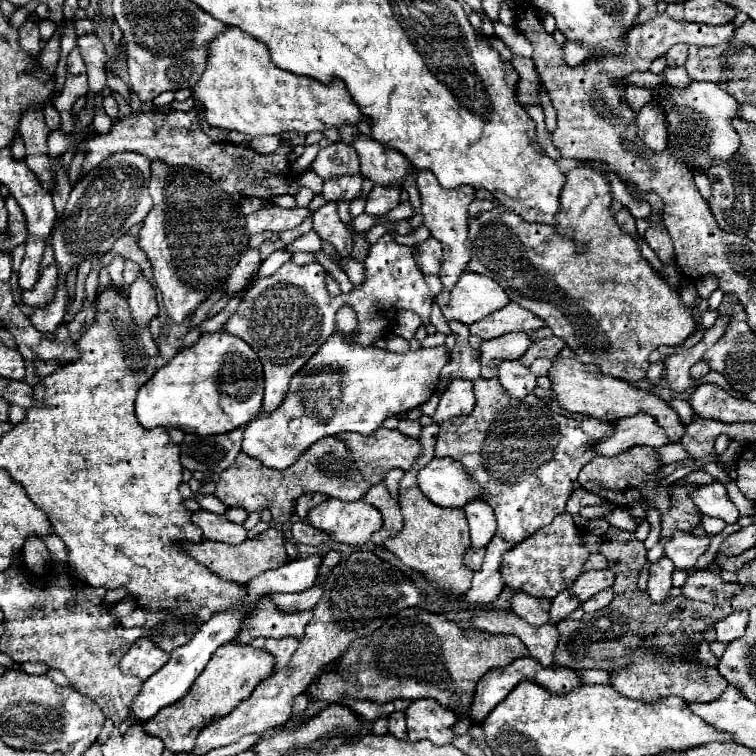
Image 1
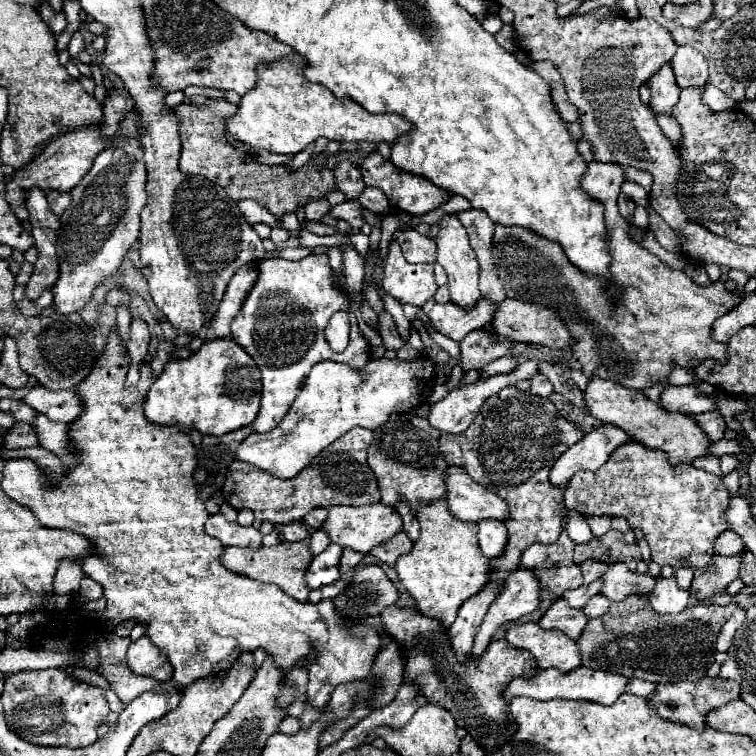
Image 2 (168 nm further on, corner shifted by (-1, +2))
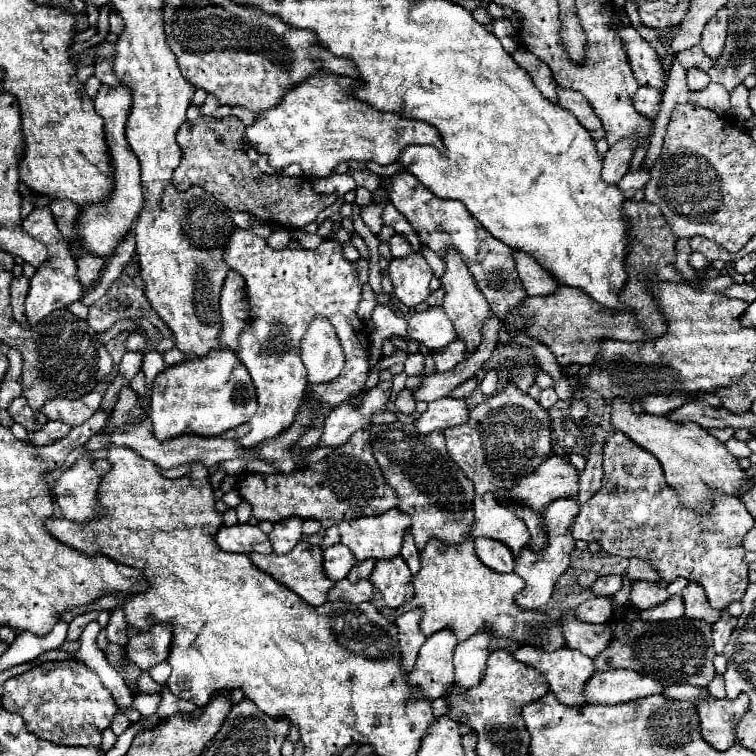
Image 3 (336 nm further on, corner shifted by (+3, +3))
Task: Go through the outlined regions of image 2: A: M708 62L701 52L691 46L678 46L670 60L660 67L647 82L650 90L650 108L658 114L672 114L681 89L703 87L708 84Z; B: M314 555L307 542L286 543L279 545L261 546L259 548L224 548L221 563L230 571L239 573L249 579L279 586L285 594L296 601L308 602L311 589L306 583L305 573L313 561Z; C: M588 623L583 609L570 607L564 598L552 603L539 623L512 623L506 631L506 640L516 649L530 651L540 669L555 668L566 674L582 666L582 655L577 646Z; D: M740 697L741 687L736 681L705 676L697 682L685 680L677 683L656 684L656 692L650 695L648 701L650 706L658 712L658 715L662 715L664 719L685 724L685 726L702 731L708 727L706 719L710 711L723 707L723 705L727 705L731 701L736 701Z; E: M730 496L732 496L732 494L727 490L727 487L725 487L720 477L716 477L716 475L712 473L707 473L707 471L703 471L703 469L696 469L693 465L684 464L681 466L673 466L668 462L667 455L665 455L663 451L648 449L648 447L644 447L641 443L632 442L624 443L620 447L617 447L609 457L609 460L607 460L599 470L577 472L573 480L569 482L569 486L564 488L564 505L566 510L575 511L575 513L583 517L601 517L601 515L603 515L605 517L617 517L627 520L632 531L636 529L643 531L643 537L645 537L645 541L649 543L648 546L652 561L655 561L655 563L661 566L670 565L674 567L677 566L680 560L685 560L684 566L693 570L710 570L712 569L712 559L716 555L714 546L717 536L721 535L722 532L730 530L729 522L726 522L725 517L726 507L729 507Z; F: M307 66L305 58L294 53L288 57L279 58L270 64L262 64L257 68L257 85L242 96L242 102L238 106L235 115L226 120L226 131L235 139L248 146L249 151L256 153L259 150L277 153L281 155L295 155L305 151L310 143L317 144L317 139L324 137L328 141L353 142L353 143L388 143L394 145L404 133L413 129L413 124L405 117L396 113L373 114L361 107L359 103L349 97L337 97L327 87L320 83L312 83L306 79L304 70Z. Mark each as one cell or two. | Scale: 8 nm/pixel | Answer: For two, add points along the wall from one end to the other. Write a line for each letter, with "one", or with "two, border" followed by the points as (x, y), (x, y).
A: two, border (670, 63), (669, 66), (672, 69), (676, 85), (680, 89)
B: one
C: two, border (537, 624), (546, 629), (554, 628), (561, 630), (576, 642)
D: one
E: one
F: one

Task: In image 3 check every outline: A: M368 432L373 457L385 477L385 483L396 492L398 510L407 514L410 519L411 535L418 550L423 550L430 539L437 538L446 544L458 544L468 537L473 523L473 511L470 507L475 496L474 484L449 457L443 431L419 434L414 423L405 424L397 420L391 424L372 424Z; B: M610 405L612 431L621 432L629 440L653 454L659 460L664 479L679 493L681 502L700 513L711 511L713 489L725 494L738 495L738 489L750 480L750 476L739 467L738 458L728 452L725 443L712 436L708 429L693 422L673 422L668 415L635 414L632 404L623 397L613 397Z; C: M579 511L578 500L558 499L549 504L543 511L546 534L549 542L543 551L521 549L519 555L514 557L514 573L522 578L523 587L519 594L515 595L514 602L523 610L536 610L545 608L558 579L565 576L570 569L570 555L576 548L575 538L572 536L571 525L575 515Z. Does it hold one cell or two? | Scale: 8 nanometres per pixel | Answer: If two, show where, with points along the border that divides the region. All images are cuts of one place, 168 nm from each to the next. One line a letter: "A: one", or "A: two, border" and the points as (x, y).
A: one
B: one
C: one

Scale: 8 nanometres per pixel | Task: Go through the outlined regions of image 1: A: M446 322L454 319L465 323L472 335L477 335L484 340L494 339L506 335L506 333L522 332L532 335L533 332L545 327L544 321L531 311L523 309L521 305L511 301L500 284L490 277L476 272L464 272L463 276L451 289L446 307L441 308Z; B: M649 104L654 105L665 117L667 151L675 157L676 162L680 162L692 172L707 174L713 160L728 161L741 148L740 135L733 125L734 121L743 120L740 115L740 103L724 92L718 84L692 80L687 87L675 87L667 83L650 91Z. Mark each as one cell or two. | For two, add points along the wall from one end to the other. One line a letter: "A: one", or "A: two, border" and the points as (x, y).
A: two, border (511, 302), (478, 320), (472, 321), (468, 325)
B: one

